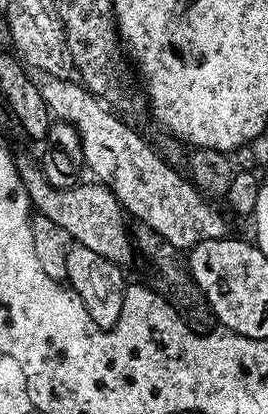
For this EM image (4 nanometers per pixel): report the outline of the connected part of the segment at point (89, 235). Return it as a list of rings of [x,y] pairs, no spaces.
[[[20,155],[16,157],[16,166],[36,213],[46,215],[50,223],[58,223],[58,227],[65,229],[75,244],[90,247],[90,251],[110,259],[116,265],[127,266],[132,253],[134,257],[134,242],[129,226],[124,226],[126,213],[107,186],[99,183],[77,183],[70,189],[55,189],[37,162],[35,165],[30,158]]]

